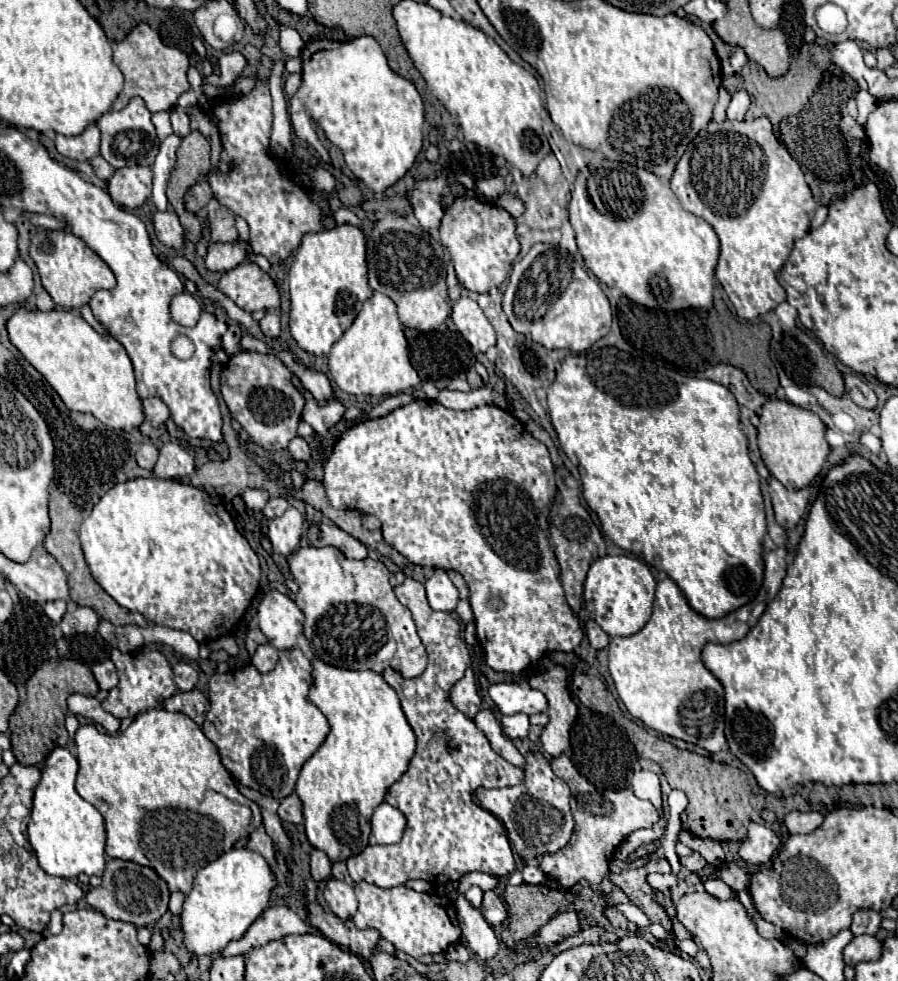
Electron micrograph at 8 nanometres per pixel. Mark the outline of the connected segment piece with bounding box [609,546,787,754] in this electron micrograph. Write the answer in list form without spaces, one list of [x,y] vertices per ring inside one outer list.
[[[783,546],[783,548],[767,552],[765,554],[765,578],[763,578],[763,586],[761,586],[757,598],[753,602],[749,602],[747,606],[743,606],[719,620],[707,620],[707,618],[699,616],[695,610],[691,610],[685,596],[681,594],[679,586],[671,578],[663,578],[657,584],[657,596],[655,596],[653,614],[651,614],[649,622],[639,632],[635,632],[631,636],[615,636],[609,642],[609,674],[611,674],[617,694],[623,700],[629,714],[635,716],[637,720],[641,720],[647,728],[651,728],[663,736],[697,744],[711,754],[725,748],[727,742],[725,742],[725,734],[723,734],[723,708],[725,708],[723,686],[703,666],[701,650],[707,642],[731,644],[733,640],[743,640],[747,636],[749,628],[753,628],[753,624],[757,624],[757,620],[761,618],[761,612],[765,612],[769,600],[773,600],[773,596],[777,596],[777,592],[783,584],[785,572],[787,572],[787,548]]]

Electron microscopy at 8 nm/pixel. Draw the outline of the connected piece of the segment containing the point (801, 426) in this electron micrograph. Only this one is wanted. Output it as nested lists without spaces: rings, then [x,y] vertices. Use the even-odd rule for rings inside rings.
[[[771,398],[761,408],[759,416],[759,450],[769,472],[789,490],[809,486],[821,472],[829,456],[829,444],[825,438],[825,424],[819,414],[795,406],[785,400]]]

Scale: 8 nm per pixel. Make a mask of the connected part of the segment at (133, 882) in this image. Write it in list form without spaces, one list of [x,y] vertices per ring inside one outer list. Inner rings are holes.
[[[109,860],[107,870],[103,874],[103,884],[99,888],[91,888],[85,894],[85,902],[93,910],[97,910],[103,916],[109,916],[113,920],[129,922],[135,926],[149,926],[167,912],[169,888],[157,876],[157,872],[151,868],[139,866],[139,864],[133,864],[127,860]]]

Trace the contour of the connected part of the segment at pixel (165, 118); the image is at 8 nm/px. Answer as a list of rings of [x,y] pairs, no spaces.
[[[157,112],[157,114],[153,114],[153,124],[155,124],[159,140],[165,140],[165,136],[169,136],[173,132],[171,130],[171,122],[169,122],[169,112]]]

